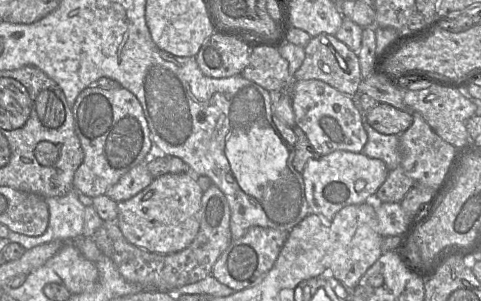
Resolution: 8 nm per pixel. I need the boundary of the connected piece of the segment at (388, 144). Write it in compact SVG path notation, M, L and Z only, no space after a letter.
M357 93L352 96L354 105L359 110L362 117L362 124L367 133L367 142L362 148L362 153L371 158L382 160L388 172L400 165L401 155L399 151L399 135L385 135L373 129L366 119L366 112L362 109L360 95Z

